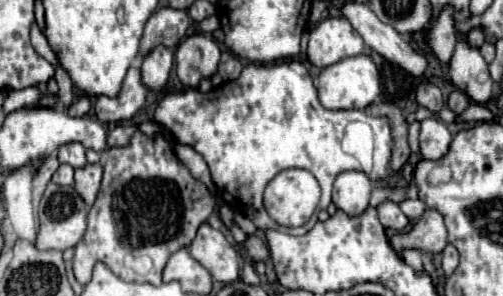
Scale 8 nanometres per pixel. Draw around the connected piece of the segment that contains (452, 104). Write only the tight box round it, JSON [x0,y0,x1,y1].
[447,90,469,114]

